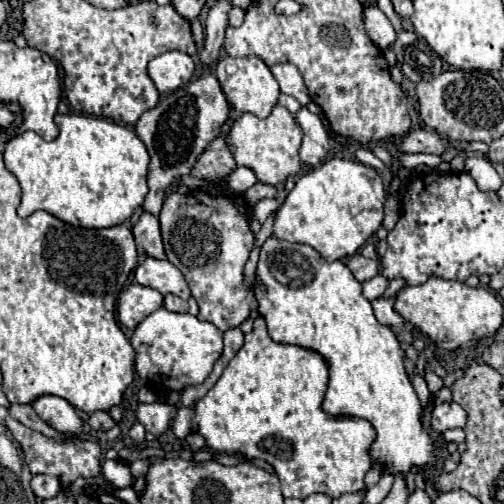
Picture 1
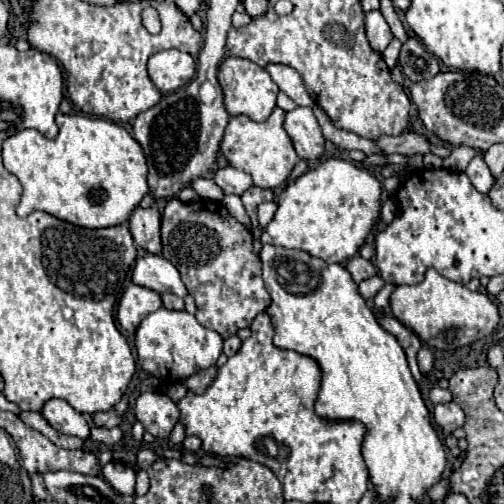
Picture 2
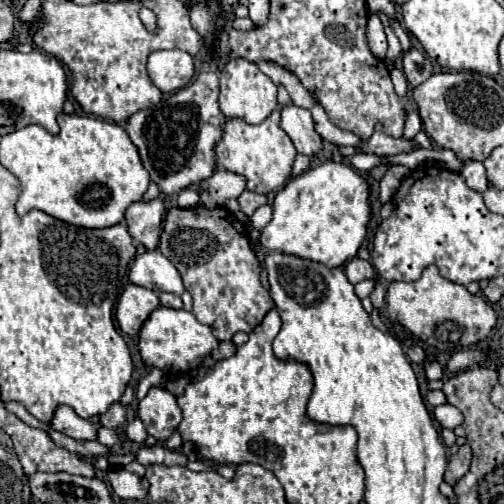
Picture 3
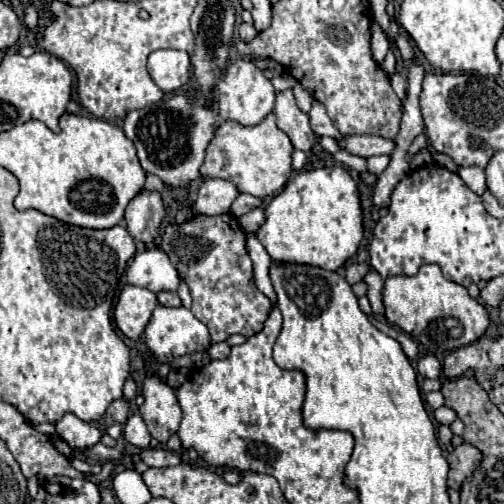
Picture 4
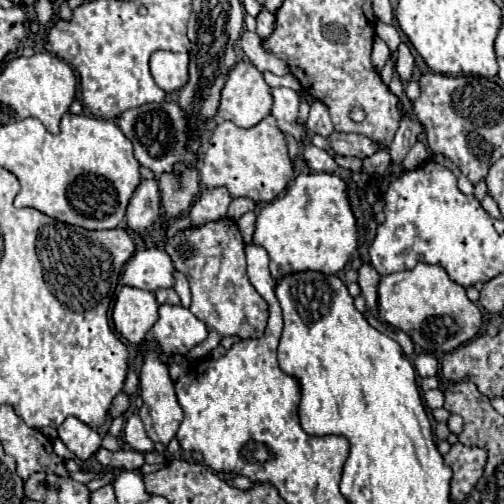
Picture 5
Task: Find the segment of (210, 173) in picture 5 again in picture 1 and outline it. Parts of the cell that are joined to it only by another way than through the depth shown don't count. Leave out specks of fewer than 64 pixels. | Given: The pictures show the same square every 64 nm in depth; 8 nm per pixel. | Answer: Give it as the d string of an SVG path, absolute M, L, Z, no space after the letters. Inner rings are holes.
M274 106L272 114L268 118L258 118L252 114L240 114L230 130L230 150L234 154L234 160L238 166L252 168L254 174L262 184L282 184L288 176L296 176L300 172L300 142L302 142L302 128L296 124L296 118L292 112L288 112L284 106Z

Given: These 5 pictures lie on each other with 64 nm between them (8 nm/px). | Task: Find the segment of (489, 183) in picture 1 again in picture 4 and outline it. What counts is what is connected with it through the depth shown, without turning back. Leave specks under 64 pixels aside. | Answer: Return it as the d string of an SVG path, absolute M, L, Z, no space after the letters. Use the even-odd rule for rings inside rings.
M468 166L468 168L458 168L460 178L466 182L466 186L476 192L478 196L482 196L486 192L486 178L484 178L484 170L476 168L476 166Z

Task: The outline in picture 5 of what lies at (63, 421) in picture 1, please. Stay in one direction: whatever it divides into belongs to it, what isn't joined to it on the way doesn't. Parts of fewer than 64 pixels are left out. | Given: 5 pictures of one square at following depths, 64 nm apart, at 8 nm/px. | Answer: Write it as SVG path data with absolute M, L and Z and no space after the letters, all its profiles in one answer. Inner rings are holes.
M68 416L60 426L58 426L58 438L80 458L80 460L88 460L90 456L94 456L94 452L100 448L100 434L96 430L92 430L90 426L86 426L84 422L80 422L74 416Z

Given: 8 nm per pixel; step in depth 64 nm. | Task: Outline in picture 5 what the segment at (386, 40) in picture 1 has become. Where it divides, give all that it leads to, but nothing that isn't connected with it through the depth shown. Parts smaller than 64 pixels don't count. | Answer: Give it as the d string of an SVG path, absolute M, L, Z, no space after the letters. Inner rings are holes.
M376 36L376 40L374 40L374 50L372 50L372 64L374 64L374 68L380 70L380 68L386 64L388 58L390 58L390 50L388 50L386 42Z

